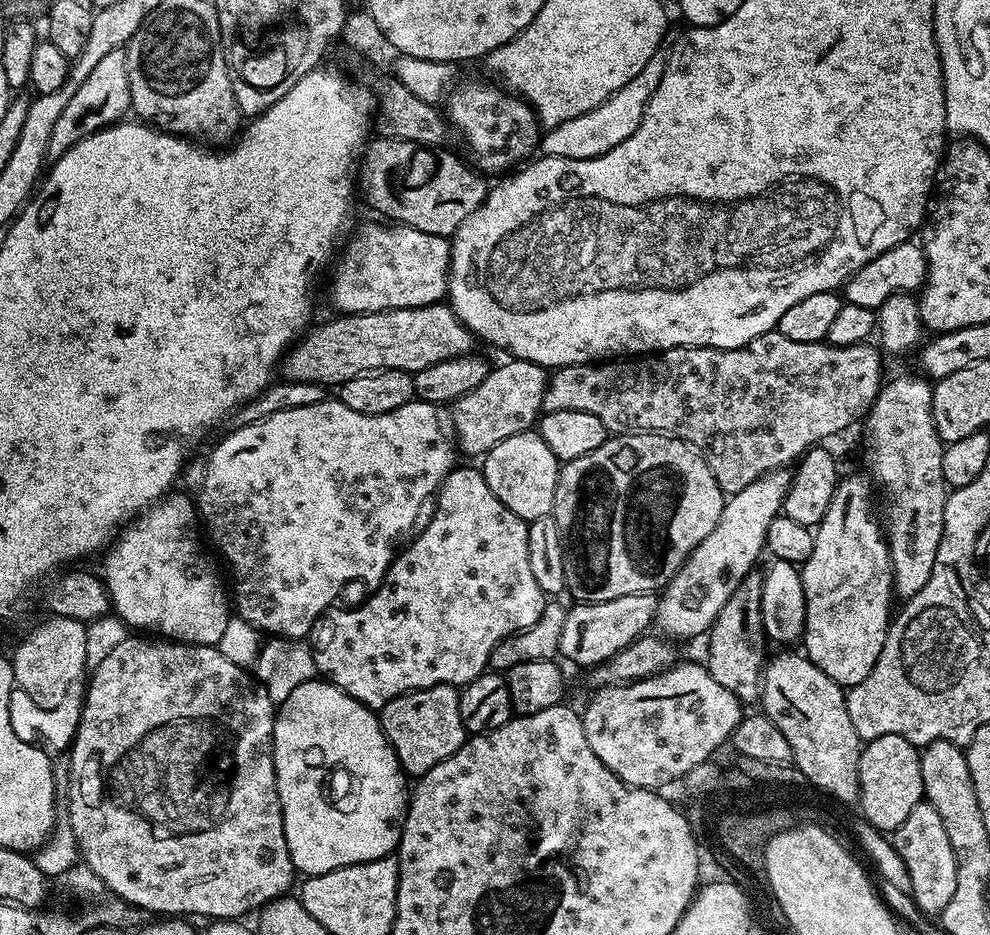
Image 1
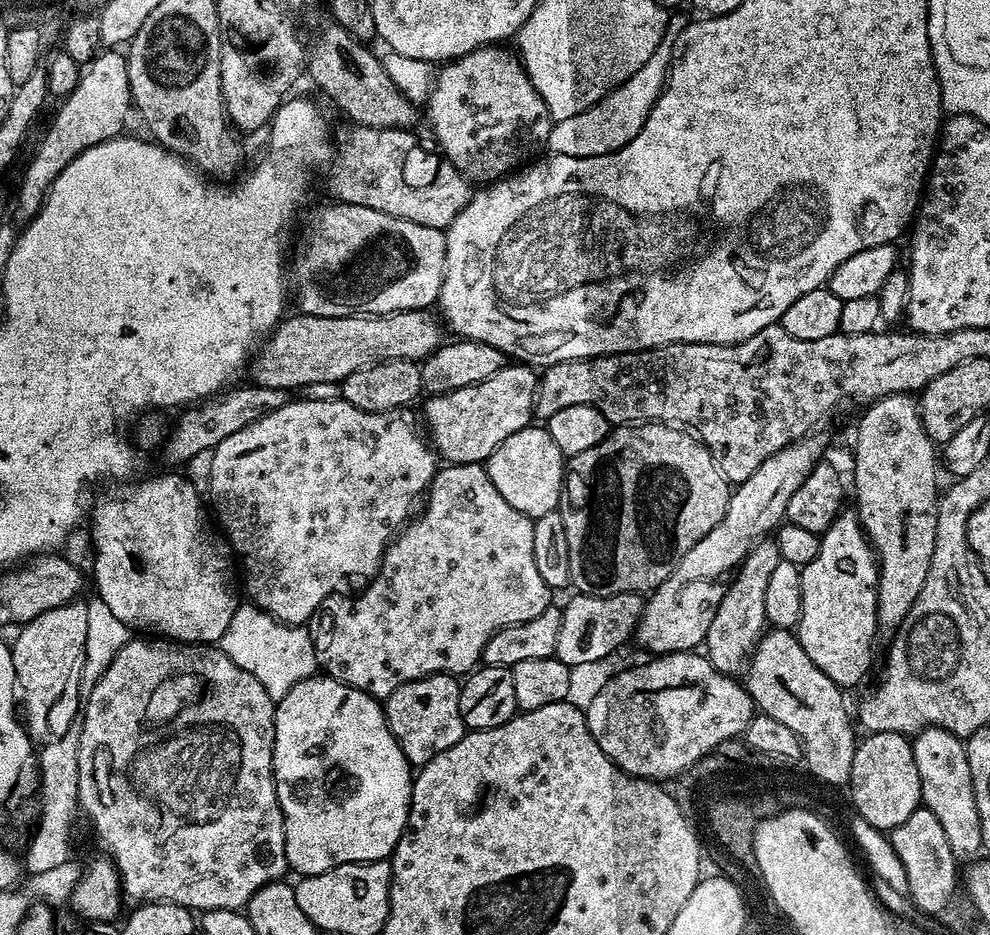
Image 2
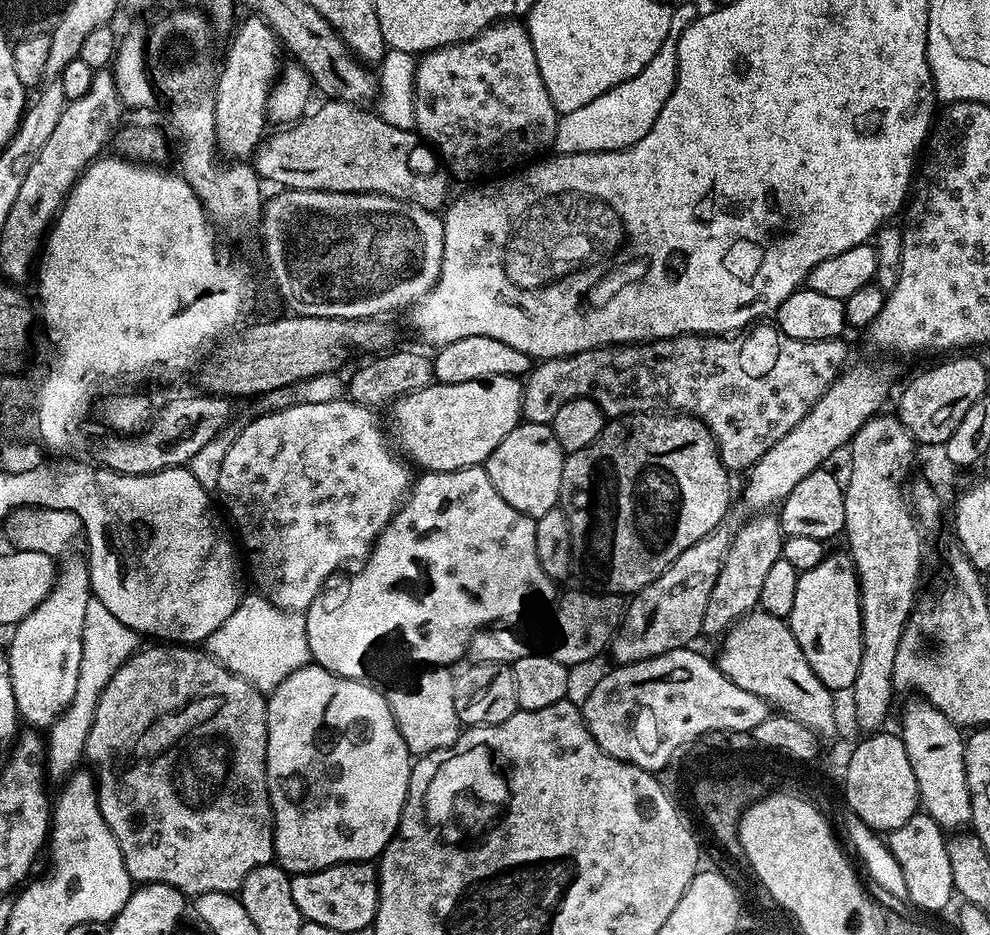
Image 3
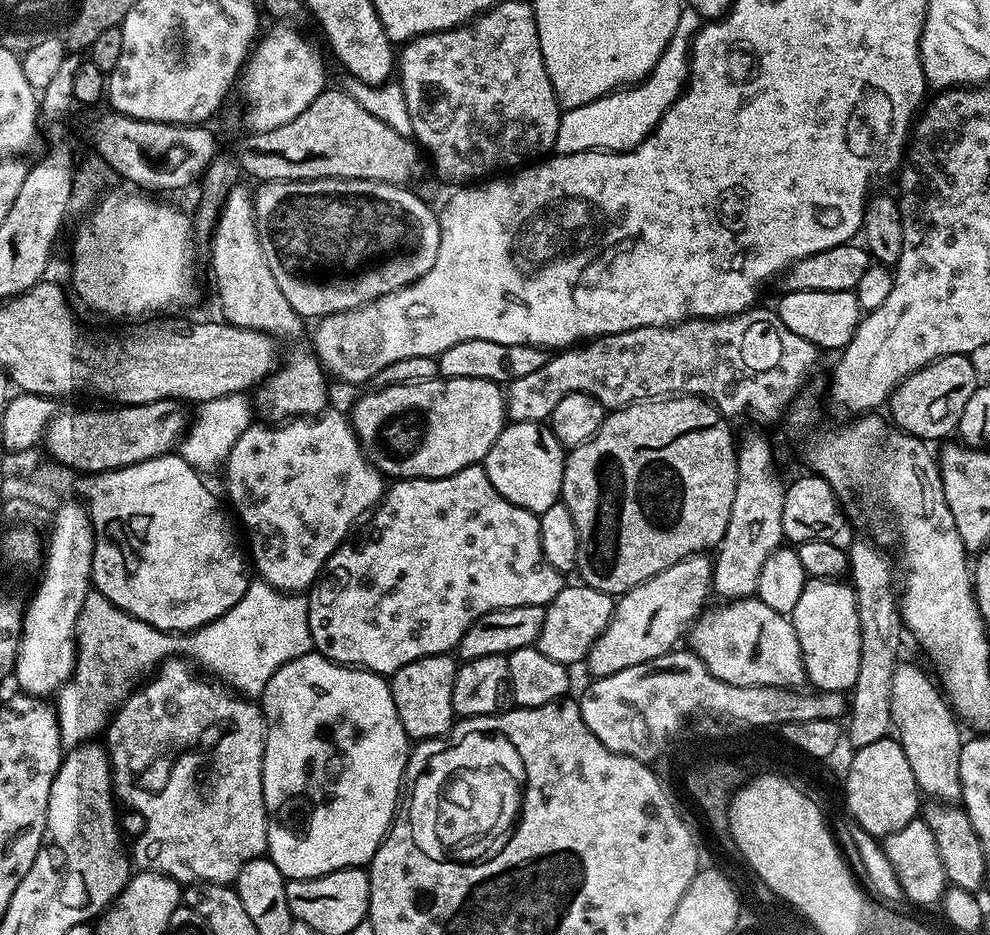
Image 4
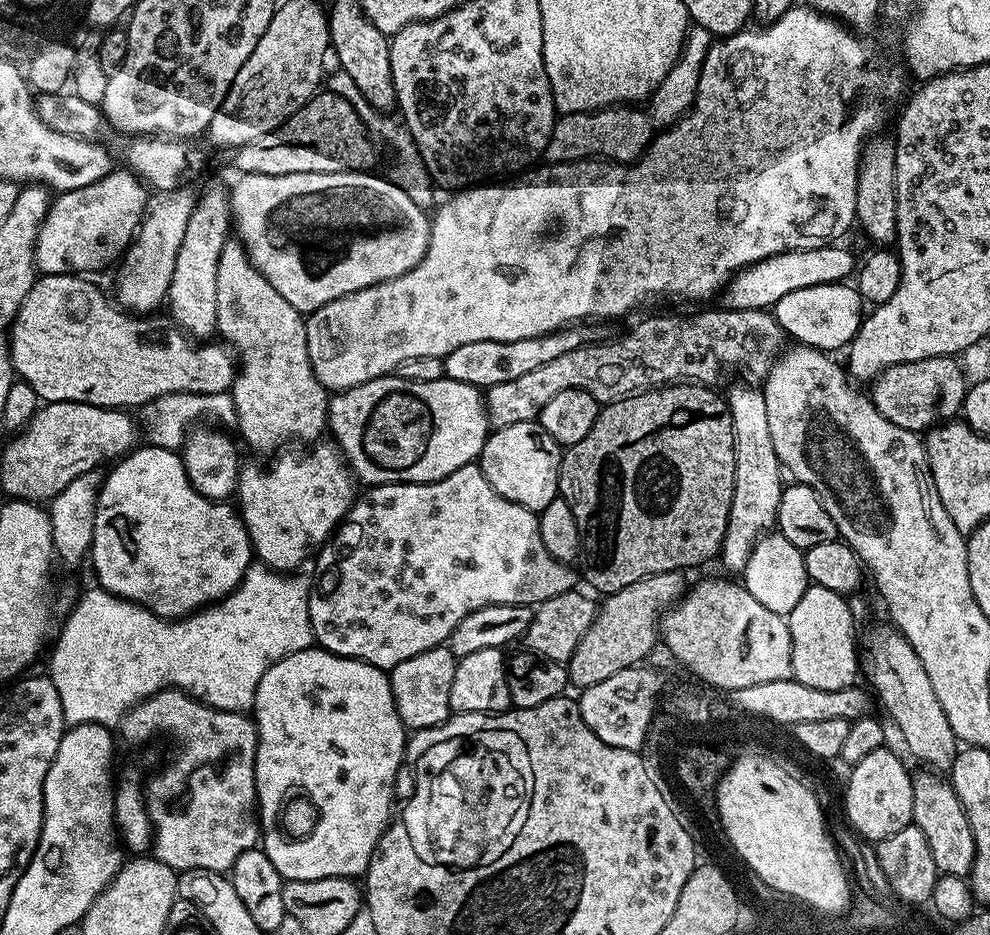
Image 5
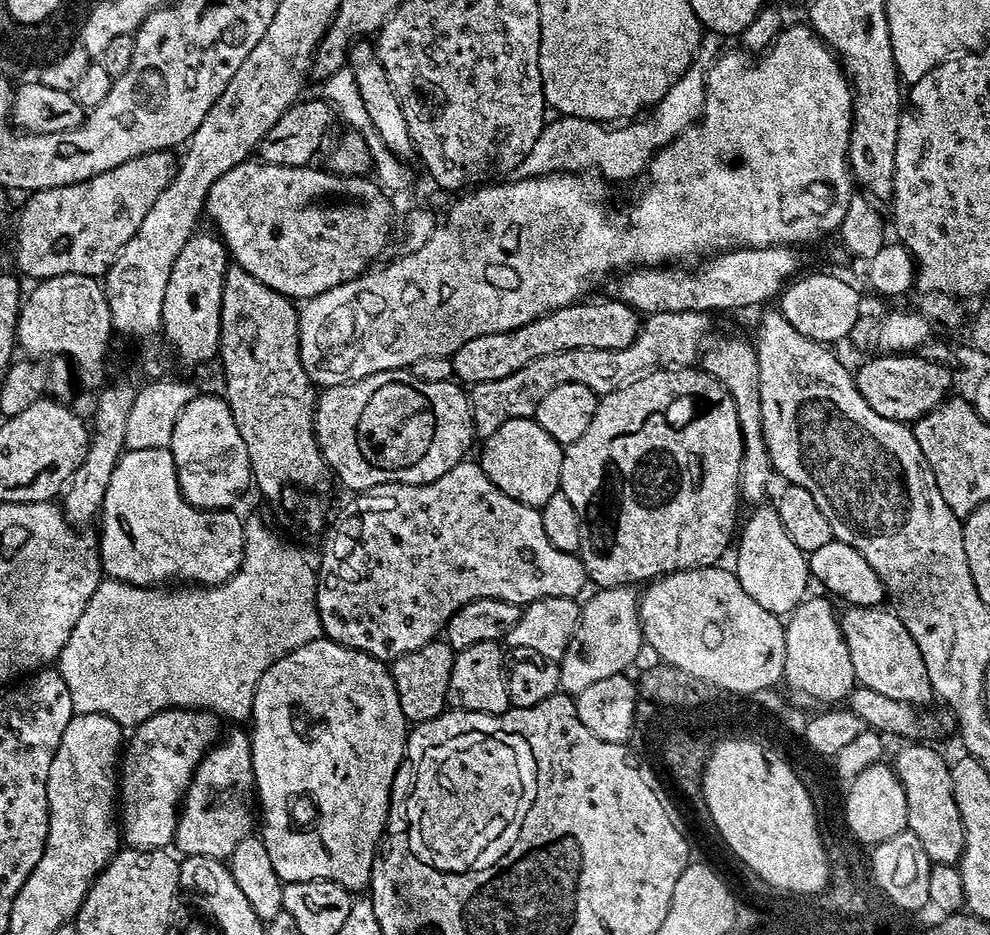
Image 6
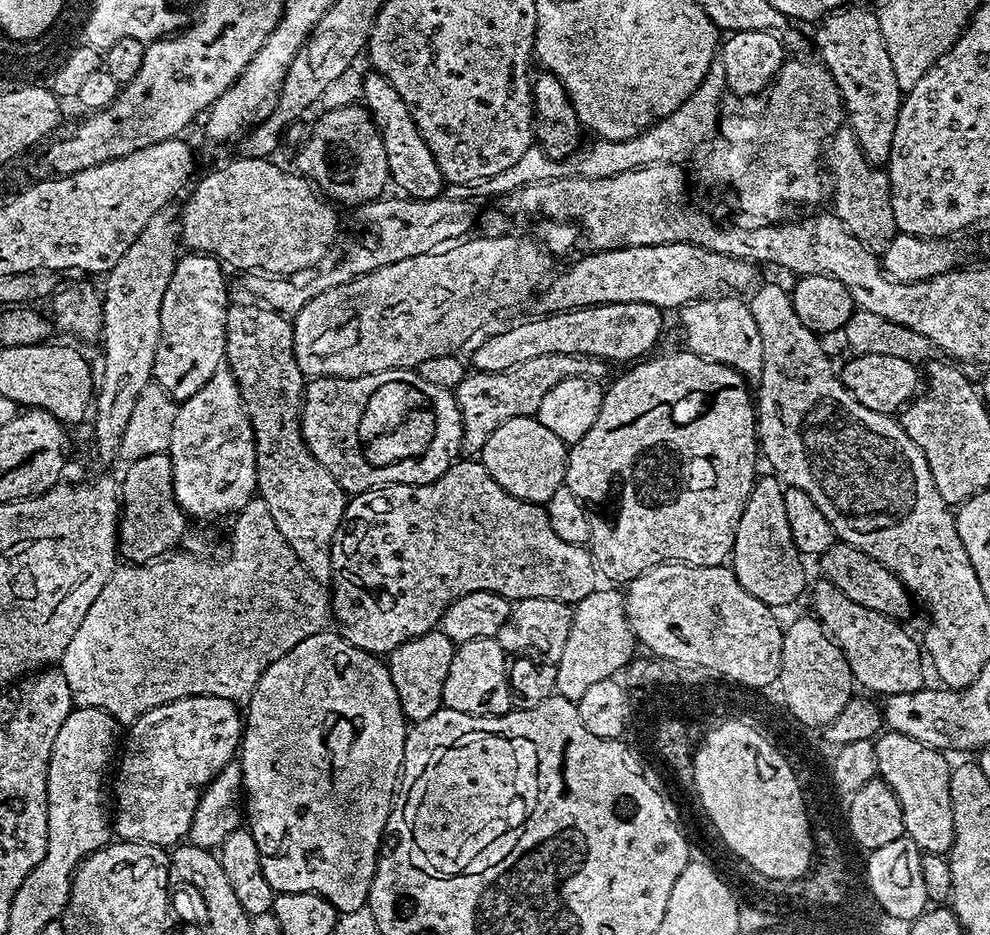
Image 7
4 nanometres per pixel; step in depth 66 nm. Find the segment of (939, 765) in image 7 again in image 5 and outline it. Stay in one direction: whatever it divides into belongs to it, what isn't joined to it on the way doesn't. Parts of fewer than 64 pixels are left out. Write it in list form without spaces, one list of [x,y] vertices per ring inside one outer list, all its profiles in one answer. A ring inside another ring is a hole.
[[[920,770],[912,777],[914,790],[914,810],[912,824],[922,834],[926,834],[926,846],[930,846],[930,855],[934,858],[937,873],[946,876],[967,877],[972,871],[974,854],[974,834],[970,830],[970,822],[966,818],[966,810],[951,783],[944,784],[939,775],[932,770]],[[940,779],[940,780],[939,780]]]

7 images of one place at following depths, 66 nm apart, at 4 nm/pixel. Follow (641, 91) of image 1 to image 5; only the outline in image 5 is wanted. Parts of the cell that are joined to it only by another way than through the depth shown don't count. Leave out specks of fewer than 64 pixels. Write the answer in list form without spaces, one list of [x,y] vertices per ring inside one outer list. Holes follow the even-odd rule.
[[[692,24],[679,58],[674,62],[670,74],[666,74],[664,81],[652,93],[646,106],[617,106],[601,108],[599,112],[569,112],[561,115],[552,128],[543,159],[550,164],[569,164],[585,158],[603,158],[609,162],[639,160],[657,135],[672,127],[695,104],[702,62],[713,43],[710,30]]]

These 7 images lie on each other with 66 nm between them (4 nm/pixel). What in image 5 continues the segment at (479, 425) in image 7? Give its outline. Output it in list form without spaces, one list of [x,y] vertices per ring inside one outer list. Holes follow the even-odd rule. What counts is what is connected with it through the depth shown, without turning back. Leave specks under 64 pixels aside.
[[[723,306],[712,308],[709,312],[696,312],[693,316],[648,316],[641,324],[634,325],[632,332],[616,341],[606,340],[583,344],[580,348],[562,354],[562,358],[554,358],[554,362],[546,362],[546,366],[538,366],[538,370],[530,370],[530,374],[522,374],[522,378],[513,378],[511,382],[502,382],[487,389],[489,425],[498,429],[514,426],[514,422],[536,420],[546,404],[556,394],[562,394],[562,390],[586,390],[586,394],[590,394],[601,406],[607,406],[638,392],[681,382],[720,386],[724,376],[731,372],[748,371],[753,381],[760,382],[771,372],[772,365],[786,344],[782,326],[771,311],[762,308],[734,310]]]

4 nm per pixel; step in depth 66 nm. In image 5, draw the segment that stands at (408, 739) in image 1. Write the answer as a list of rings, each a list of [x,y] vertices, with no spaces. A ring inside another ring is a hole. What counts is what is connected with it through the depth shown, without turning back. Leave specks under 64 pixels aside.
[[[447,646],[422,650],[406,662],[398,662],[390,670],[392,697],[405,729],[419,730],[443,724],[452,712],[450,706],[450,686],[454,683],[457,657]]]

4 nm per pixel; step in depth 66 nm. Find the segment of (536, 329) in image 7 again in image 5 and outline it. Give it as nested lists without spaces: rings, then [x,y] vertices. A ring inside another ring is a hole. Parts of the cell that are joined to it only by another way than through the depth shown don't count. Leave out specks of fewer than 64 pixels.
[[[569,326],[538,338],[522,338],[518,342],[466,342],[466,346],[458,346],[458,350],[443,357],[444,375],[454,382],[466,382],[487,390],[502,382],[511,382],[513,378],[522,378],[522,374],[530,374],[530,370],[538,370],[538,366],[546,366],[546,362],[554,362],[554,358],[562,358],[562,354],[583,344],[599,341],[601,336],[596,328],[599,327]]]

